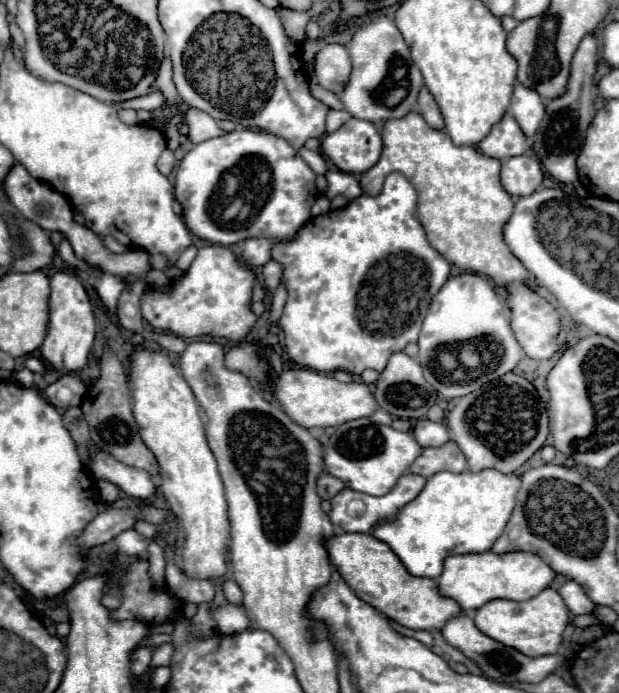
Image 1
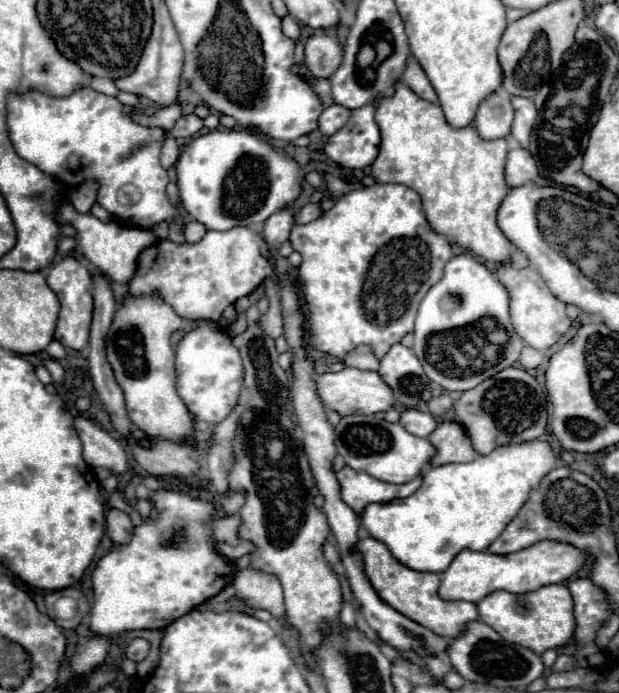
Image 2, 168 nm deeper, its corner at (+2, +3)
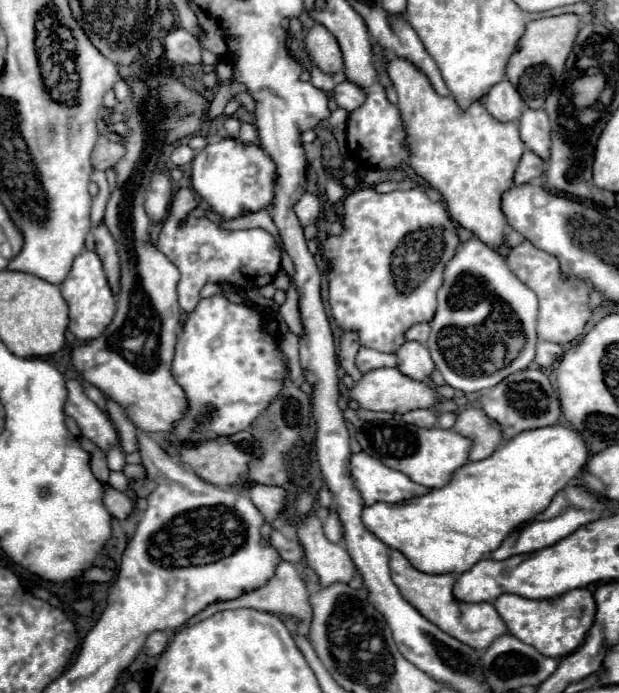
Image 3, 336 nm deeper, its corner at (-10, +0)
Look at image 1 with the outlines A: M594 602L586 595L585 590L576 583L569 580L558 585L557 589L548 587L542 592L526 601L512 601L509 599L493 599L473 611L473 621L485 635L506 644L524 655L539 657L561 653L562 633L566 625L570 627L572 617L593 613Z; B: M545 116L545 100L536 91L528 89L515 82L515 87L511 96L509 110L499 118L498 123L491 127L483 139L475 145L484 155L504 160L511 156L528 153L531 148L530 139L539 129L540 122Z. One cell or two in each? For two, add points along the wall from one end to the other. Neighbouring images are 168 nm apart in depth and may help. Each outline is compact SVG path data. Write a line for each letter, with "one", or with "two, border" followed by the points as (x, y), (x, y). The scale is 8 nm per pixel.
A: two, border (556, 589), (564, 603), (572, 616)
B: two, border (508, 110), (521, 131), (529, 139)

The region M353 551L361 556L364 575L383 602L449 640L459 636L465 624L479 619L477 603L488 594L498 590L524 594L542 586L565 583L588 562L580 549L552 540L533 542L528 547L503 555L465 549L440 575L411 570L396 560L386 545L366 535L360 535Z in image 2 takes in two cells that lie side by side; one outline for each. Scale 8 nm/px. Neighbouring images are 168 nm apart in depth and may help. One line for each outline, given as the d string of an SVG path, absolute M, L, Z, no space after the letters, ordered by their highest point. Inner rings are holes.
M360 535L353 551L361 556L364 575L370 581L378 597L403 616L435 632L437 636L451 640L462 633L465 624L479 619L477 604L462 600L441 599L438 595L439 574L411 570L396 560L389 548L382 542Z
M552 540L533 542L528 547L503 555L465 549L455 556L446 571L440 573L438 595L444 600L462 600L477 604L488 594L498 590L524 594L542 586L569 581L586 562L587 556L580 549Z

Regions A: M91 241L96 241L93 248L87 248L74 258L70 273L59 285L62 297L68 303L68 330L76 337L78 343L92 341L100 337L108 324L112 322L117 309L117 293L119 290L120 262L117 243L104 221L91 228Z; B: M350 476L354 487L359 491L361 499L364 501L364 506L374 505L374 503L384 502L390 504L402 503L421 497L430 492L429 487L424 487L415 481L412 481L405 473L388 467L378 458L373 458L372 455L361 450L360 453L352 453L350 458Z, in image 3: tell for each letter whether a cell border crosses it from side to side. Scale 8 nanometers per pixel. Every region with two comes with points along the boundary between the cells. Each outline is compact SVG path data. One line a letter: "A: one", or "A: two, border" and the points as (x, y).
A: two, border (94, 248), (102, 263), (110, 288), (116, 294)
B: one

